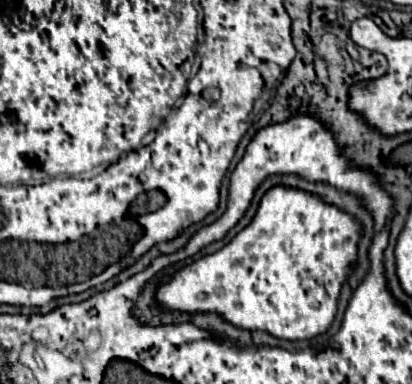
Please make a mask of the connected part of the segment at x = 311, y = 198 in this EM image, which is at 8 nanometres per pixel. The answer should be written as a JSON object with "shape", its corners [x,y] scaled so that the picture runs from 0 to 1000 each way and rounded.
{"shape":[[[663,484],[653,490],[614,573],[536,651],[502,661],[425,714],[410,719],[376,755],[376,792],[391,807],[493,818],[522,813],[546,839],[590,859],[633,859],[682,885],[750,885],[789,870],[818,818],[818,786],[833,740],[847,724],[847,698],[867,682],[867,641],[876,625],[881,583],[847,552],[813,531],[794,531],[774,505],[726,495],[711,484]]]}

